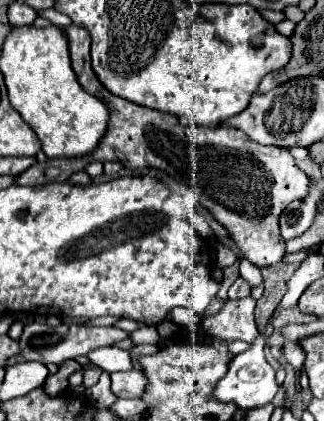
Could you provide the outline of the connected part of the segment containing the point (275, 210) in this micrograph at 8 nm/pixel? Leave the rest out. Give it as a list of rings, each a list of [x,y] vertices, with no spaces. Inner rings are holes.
[[[70,25],[70,27],[62,27],[64,35],[68,39],[68,47],[70,47],[70,59],[72,59],[72,69],[80,81],[80,85],[94,97],[102,97],[102,103],[108,107],[110,111],[110,123],[108,123],[108,131],[104,135],[104,141],[100,141],[100,147],[96,149],[96,153],[92,153],[92,157],[82,157],[82,159],[48,159],[46,163],[36,163],[30,169],[26,169],[22,175],[16,177],[18,185],[46,185],[48,177],[46,177],[46,169],[48,167],[58,167],[60,175],[58,181],[68,181],[72,173],[82,171],[90,161],[122,161],[122,165],[126,165],[128,169],[160,169],[166,171],[172,179],[178,179],[186,185],[190,185],[194,189],[194,193],[198,195],[198,201],[210,211],[210,215],[224,227],[228,229],[232,241],[238,245],[238,249],[244,253],[244,257],[254,263],[256,267],[266,267],[266,265],[274,265],[278,261],[282,261],[284,257],[284,241],[280,237],[280,229],[278,229],[278,217],[282,213],[282,209],[300,197],[308,195],[308,177],[306,173],[296,165],[296,159],[290,155],[288,149],[282,147],[264,147],[264,145],[256,145],[252,139],[248,139],[240,129],[234,127],[222,127],[218,125],[216,129],[200,129],[200,127],[192,127],[192,125],[180,125],[178,117],[162,113],[162,111],[154,111],[148,107],[140,107],[136,103],[130,103],[126,99],[120,99],[112,93],[108,93],[108,89],[104,89],[96,77],[96,73],[90,67],[90,35],[86,29]]]

